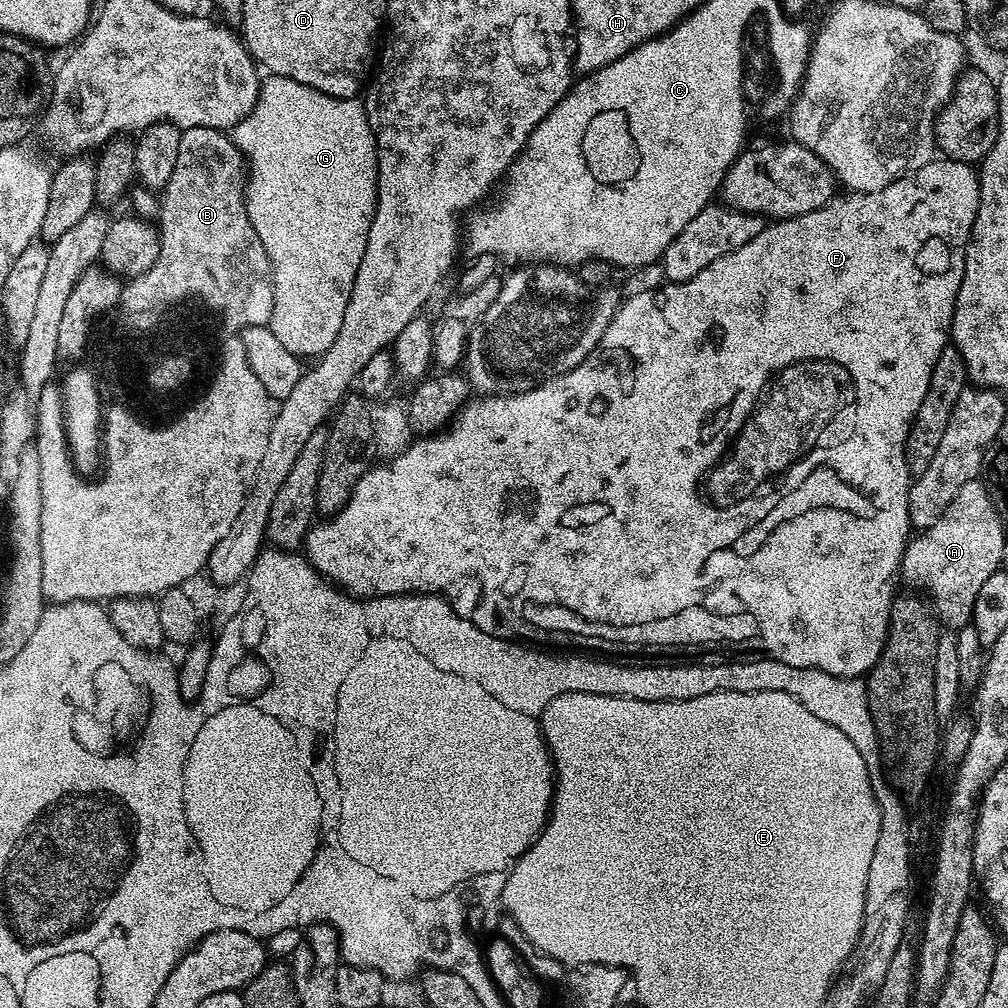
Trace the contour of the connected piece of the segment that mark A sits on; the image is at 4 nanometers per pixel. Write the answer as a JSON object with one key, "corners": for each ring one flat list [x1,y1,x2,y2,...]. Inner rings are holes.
{"corners":[[977,478,966,482,966,486,954,494,954,502,946,506,946,514,942,514,934,526,909,539,900,563,902,580,904,576,912,587,909,589,926,594,941,625,952,630,969,627,978,590,982,590,986,578,1001,571,1003,565,1000,563,1004,560,1004,524,982,481]]}

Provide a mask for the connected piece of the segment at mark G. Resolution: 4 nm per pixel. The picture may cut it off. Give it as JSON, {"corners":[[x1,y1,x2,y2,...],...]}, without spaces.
{"corners":[[265,75,260,81,260,93,254,110,246,118,242,118,230,129,232,141,246,161,246,203,248,217,262,238,262,246,266,246,266,254,272,267,274,282,274,314,271,330,277,335,279,342,288,351,299,358,319,358,324,351,331,348,334,338,338,338,338,330,342,330,342,314,346,314,346,306,350,302,350,290,354,286,354,278,358,274,358,266,362,262,362,254,366,250,366,242,370,234,370,222,376,212,376,179,378,178,378,162,376,161,376,139,370,130,368,115,359,99,339,100,330,94,322,94,302,82,294,82,294,78]]}

